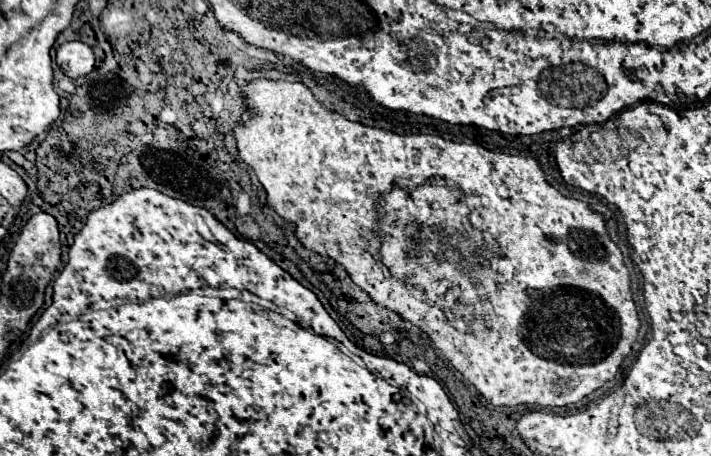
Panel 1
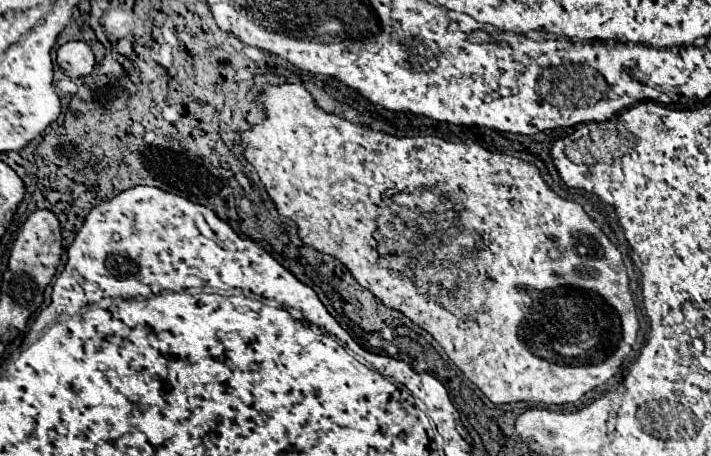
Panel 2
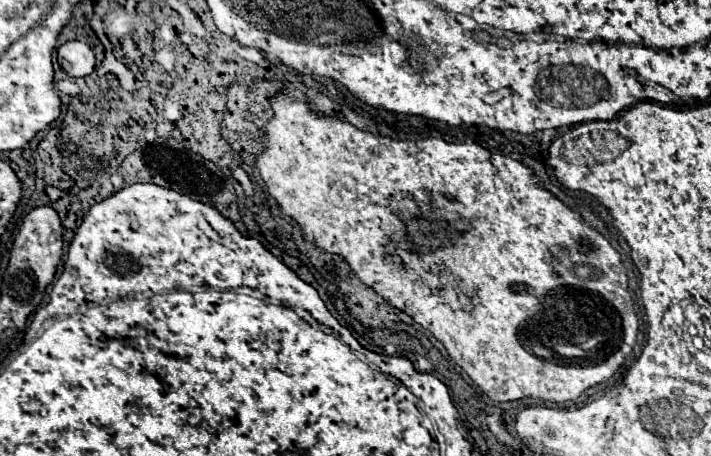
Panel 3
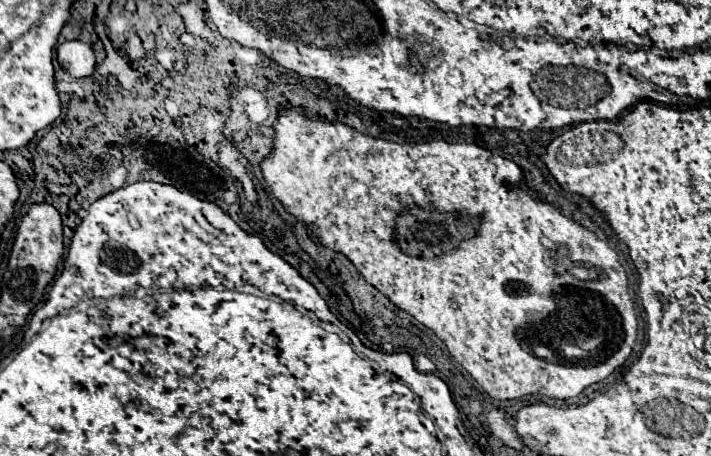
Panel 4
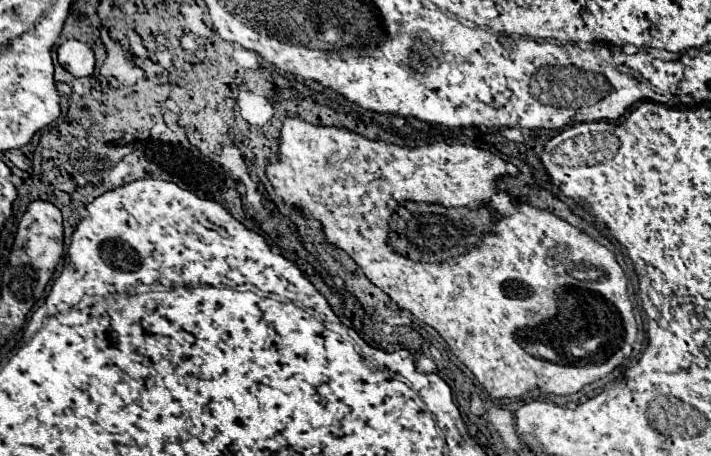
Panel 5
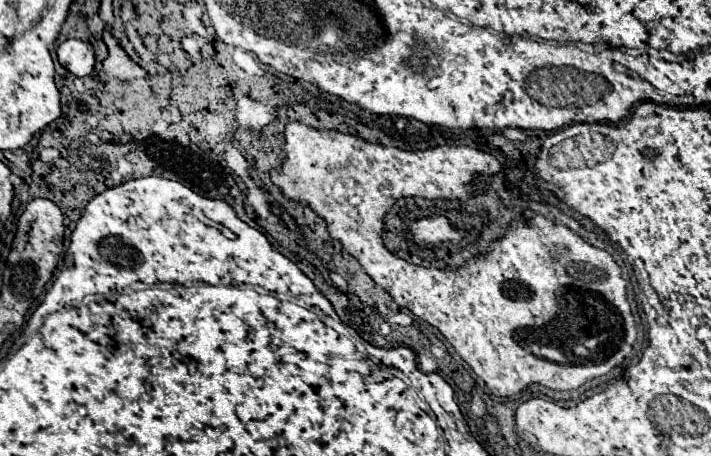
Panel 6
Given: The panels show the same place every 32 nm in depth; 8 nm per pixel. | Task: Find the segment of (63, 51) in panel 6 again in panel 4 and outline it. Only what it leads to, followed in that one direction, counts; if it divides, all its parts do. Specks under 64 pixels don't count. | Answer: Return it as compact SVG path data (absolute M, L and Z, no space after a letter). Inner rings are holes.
M68 40L58 46L58 64L74 78L84 78L94 72L94 50L78 40Z

